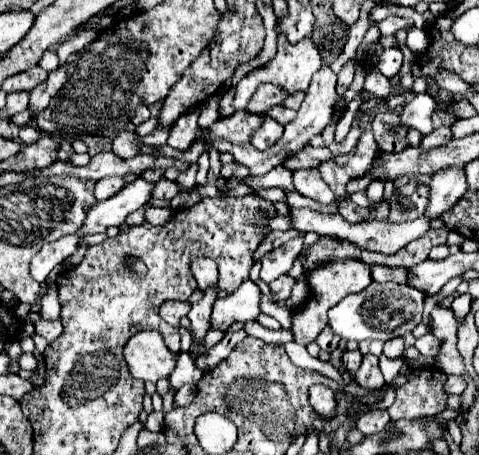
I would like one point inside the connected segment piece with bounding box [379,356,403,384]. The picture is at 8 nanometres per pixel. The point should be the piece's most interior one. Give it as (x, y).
(390, 368)

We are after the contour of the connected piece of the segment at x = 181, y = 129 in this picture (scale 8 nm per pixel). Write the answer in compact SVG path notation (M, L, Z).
M189 110L189 112L181 114L181 116L175 120L175 124L171 126L167 144L173 146L173 148L177 148L177 150L189 148L189 144L193 144L195 134L197 134L197 130L199 130L199 126L197 126L197 116L199 116L197 110Z

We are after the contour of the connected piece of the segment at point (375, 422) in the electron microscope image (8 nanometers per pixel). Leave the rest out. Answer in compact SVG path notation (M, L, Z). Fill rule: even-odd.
M373 408L357 420L357 430L361 430L365 436L371 436L371 434L381 432L389 422L391 422L391 418L389 418L387 410L375 410Z

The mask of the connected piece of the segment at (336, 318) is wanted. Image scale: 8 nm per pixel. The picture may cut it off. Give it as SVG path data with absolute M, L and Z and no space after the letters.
M373 282L369 284L369 288L365 288L365 296L363 292L349 294L339 304L335 304L329 310L329 326L343 340L355 340L355 342L363 342L367 338L391 340L411 332L421 322L423 308L425 308L425 294L421 290L397 282L385 282L385 284Z

